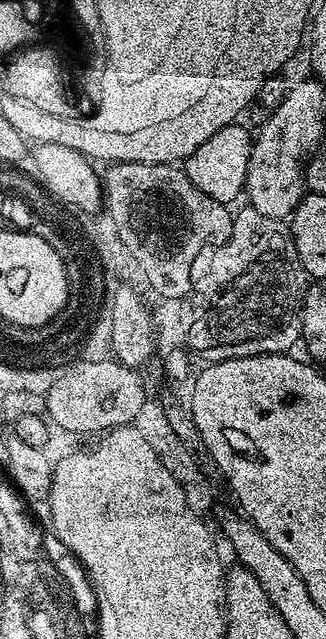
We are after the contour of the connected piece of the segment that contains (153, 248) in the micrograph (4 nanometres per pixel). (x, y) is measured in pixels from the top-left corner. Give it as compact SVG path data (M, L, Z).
M154 162L154 170L146 170L146 178L160 194L154 202L158 202L158 212L162 206L162 214L154 226L144 226L144 234L136 240L126 241L130 250L138 254L138 265L144 268L147 287L154 289L162 298L185 299L194 289L196 273L194 264L202 249L212 240L219 247L225 245L232 236L232 210L227 203L212 200L212 196L204 196L192 180L188 180L185 169L164 174L164 162Z

